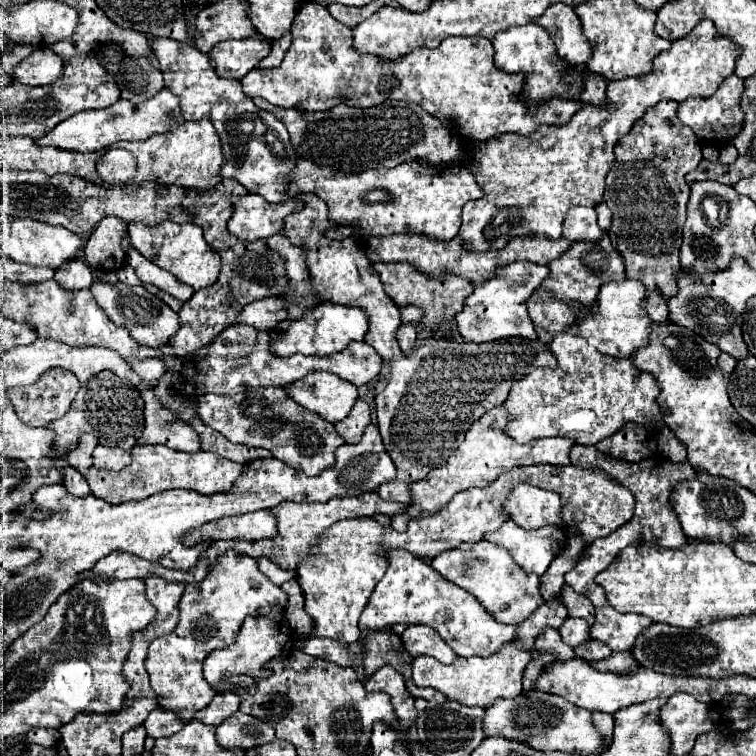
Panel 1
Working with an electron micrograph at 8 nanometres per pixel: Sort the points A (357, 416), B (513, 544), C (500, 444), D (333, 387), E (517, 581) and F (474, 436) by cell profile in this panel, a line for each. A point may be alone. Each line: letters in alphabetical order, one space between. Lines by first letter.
A
B
C F
D
E

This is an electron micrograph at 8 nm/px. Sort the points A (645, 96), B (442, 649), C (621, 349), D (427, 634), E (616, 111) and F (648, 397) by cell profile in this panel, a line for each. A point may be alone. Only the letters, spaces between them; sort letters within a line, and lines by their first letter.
A E
B D
C
F

